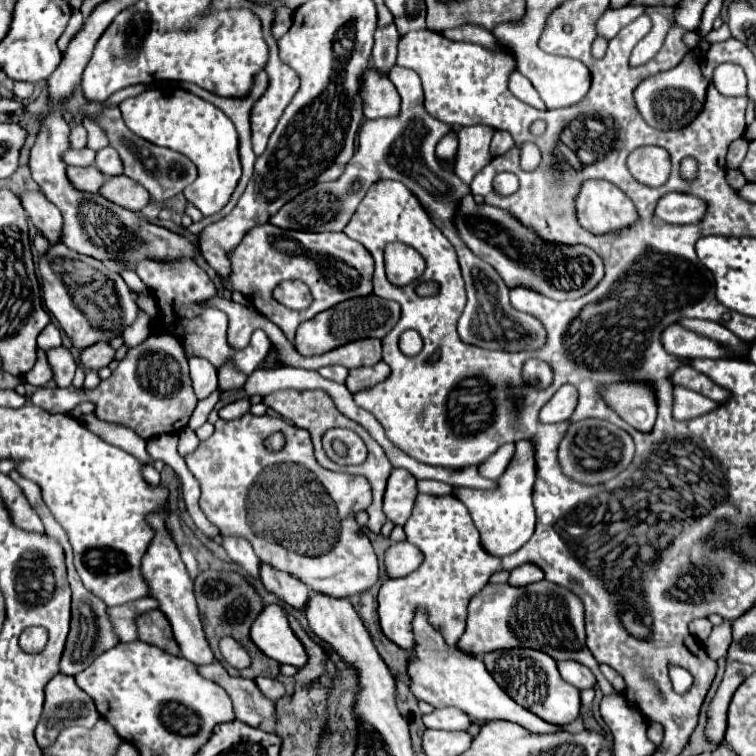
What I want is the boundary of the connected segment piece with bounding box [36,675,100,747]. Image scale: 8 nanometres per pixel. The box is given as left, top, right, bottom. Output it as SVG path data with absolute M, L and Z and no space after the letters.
M54 675L46 685L46 701L44 701L44 711L42 711L40 723L36 727L36 741L40 747L48 747L48 745L52 745L52 741L64 727L70 727L70 725L94 727L98 723L98 719L100 719L100 715L92 703L92 699L88 699L88 695L84 695L84 691L80 691L80 687L76 687L74 677Z

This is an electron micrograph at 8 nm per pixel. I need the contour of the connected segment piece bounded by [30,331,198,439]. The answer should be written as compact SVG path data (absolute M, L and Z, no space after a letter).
M152 333L138 347L130 349L126 357L118 363L112 375L96 389L60 389L60 387L40 387L30 397L32 405L42 407L48 413L68 413L76 407L76 403L92 401L96 405L96 417L106 423L126 425L136 431L138 437L150 439L162 433L180 433L188 421L192 411L196 409L196 395L192 391L192 383L188 377L188 361L184 357L184 349L178 339L170 335Z

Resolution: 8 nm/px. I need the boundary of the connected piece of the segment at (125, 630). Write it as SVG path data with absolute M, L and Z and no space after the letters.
M150 597L136 599L136 601L108 609L108 619L112 623L112 631L114 631L114 635L118 637L120 643L130 643L130 641L136 639L134 617L148 611L148 609L156 609L156 601L150 599Z

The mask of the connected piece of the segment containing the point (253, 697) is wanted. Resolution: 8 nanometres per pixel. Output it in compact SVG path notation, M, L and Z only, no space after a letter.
M218 661L208 665L196 665L196 669L202 677L218 683L230 695L234 705L234 715L238 721L244 721L246 725L256 727L264 719L276 719L274 703L258 691L252 679L230 677Z

